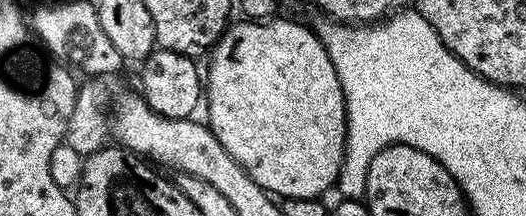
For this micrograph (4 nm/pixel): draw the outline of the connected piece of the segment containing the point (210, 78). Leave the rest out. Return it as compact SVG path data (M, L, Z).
M247 18L241 19L241 24L233 23L231 26L225 28L223 34L220 36L219 42L217 42L216 47L212 49L210 53L210 61L212 60L212 65L209 66L208 72L206 68L206 108L208 104L208 117L206 117L206 123L209 128L212 129L212 133L218 138L218 142L222 142L222 146L227 152L235 158L238 163L241 164L244 169L247 170L248 176L254 178L254 182L258 182L258 186L262 186L264 191L271 194L276 198L310 198L311 200L323 197L324 191L328 187L335 185L340 178L340 168L344 165L344 137L346 135L346 113L344 110L344 91L340 85L340 79L338 74L334 70L334 66L330 62L328 57L328 52L324 48L323 42L320 41L319 36L316 35L315 31L311 27L307 28L304 24L299 24L296 20L280 20L281 18L269 18L267 20L249 20Z

